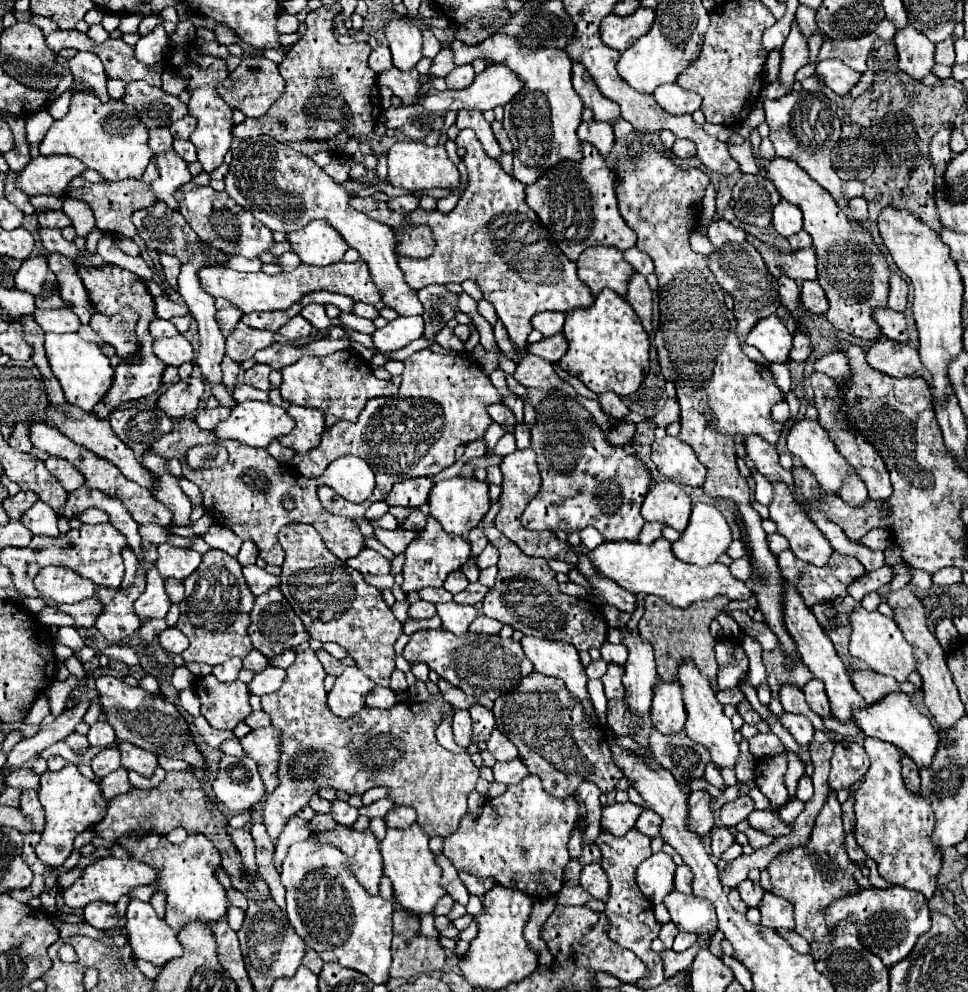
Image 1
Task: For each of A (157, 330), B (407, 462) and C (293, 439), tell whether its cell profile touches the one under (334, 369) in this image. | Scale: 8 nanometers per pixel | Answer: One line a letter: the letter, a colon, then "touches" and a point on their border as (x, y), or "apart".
A: apart
B: touches (363, 408)
C: touches (314, 408)

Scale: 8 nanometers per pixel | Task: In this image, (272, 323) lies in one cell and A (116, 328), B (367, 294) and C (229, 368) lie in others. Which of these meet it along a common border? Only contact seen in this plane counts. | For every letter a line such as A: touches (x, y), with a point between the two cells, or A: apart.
A: apart
B: touches (272, 310)
C: apart

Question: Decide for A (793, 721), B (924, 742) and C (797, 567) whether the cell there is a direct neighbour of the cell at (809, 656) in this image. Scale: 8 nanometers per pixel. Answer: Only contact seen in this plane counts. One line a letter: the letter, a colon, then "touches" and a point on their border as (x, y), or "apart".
A: apart
B: touches (852, 711)
C: touches (798, 592)

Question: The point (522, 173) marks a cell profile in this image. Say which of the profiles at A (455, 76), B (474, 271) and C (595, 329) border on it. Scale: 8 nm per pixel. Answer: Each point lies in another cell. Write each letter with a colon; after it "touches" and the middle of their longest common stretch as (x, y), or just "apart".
A: touches (462, 65)
B: touches (518, 180)
C: apart

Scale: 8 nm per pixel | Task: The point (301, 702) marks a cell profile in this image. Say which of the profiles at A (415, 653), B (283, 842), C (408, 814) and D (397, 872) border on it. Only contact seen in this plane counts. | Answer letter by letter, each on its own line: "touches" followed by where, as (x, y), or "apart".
A: apart
B: touches (283, 827)
C: touches (409, 807)
D: touches (423, 830)

